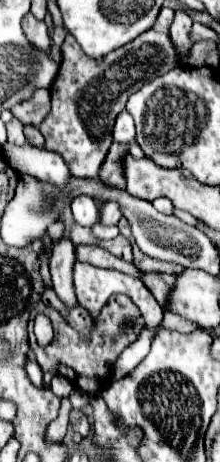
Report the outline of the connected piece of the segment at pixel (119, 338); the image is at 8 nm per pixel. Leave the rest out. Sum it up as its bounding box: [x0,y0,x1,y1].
[28,301,144,393]

